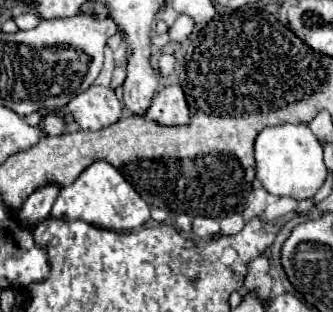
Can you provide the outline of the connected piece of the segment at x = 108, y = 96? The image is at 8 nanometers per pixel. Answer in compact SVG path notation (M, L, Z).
M92 85L88 91L72 99L64 111L72 113L82 129L98 131L116 123L122 117L124 105L116 97L114 89Z

